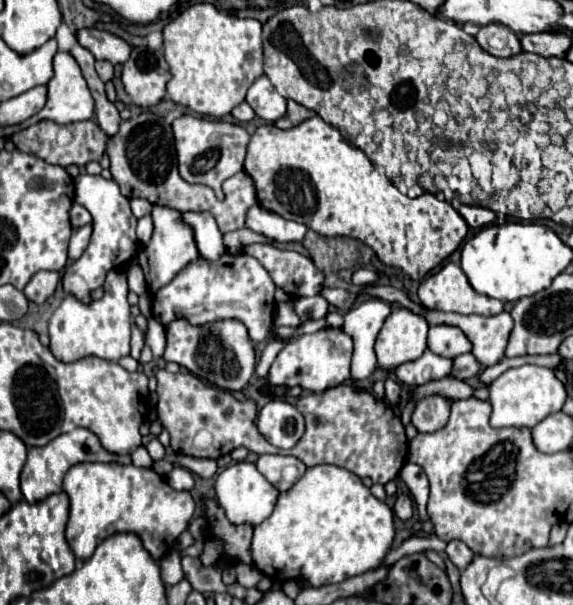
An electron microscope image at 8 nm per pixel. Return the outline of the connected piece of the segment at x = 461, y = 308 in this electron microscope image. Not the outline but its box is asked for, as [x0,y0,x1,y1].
[417,263,503,315]

